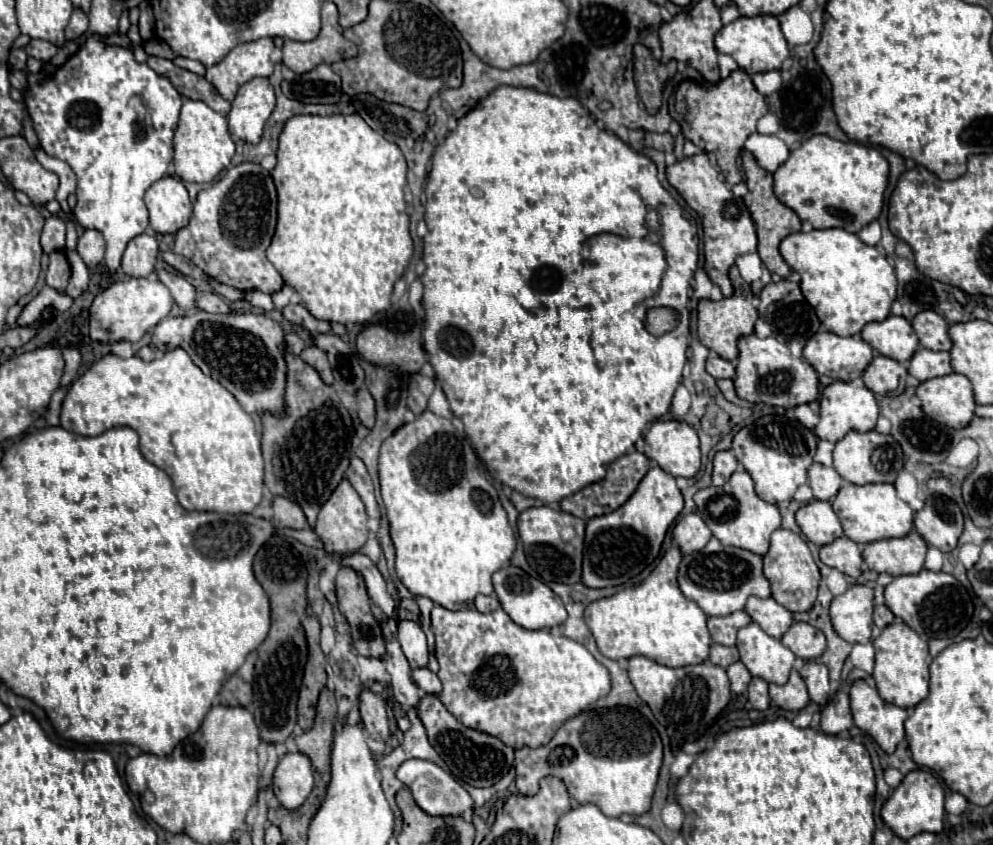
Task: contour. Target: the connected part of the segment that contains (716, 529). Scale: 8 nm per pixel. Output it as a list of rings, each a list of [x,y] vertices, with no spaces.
[[[737,470],[721,488],[707,486],[695,494],[697,514],[701,514],[703,522],[709,526],[713,536],[725,546],[745,548],[763,556],[769,550],[769,536],[773,530],[781,526],[781,514],[775,504],[761,500],[755,494],[753,480],[745,470]]]

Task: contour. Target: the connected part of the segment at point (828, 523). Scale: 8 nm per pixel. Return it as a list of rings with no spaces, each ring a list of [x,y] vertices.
[[[811,500],[809,504],[805,504],[797,510],[795,520],[797,520],[801,532],[807,536],[807,540],[811,540],[813,544],[819,544],[819,546],[831,544],[835,538],[843,536],[841,522],[829,502]]]

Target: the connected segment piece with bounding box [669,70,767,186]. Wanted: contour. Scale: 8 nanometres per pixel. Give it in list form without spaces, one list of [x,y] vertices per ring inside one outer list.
[[[735,70],[729,74],[729,78],[711,86],[701,86],[693,80],[685,80],[669,100],[669,114],[681,124],[685,138],[715,158],[717,166],[729,174],[729,178],[725,178],[729,186],[741,182],[737,156],[747,136],[757,132],[757,120],[765,116],[765,112],[765,98],[755,90],[749,74],[743,70]]]

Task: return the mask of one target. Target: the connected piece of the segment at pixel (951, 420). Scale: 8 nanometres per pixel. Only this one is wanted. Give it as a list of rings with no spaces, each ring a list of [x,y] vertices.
[[[957,372],[925,380],[917,386],[917,398],[929,418],[951,428],[965,428],[975,414],[971,382]]]

